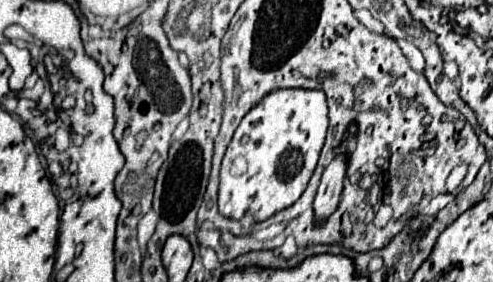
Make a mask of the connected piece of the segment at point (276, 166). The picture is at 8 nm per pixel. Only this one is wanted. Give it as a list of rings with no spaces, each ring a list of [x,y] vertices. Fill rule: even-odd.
[[[280,88],[266,94],[266,98],[242,118],[222,158],[218,188],[220,214],[234,220],[252,214],[256,222],[262,222],[278,210],[292,206],[314,172],[326,130],[328,108],[322,90]],[[236,158],[246,160],[246,170],[242,174],[232,172]]]

